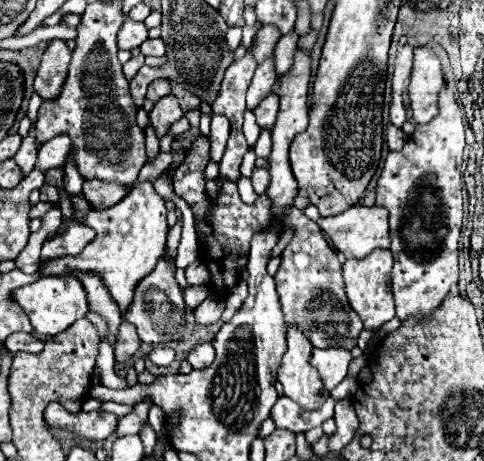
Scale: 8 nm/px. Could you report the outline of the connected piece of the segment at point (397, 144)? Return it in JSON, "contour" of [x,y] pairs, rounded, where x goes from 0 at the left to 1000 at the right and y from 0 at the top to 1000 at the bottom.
{"contour":[[[804,271],[804,280],[800,280],[800,315],[804,315],[808,328],[829,323],[837,315],[837,302],[841,302],[841,293],[833,289],[833,280],[820,280],[816,271]]]}

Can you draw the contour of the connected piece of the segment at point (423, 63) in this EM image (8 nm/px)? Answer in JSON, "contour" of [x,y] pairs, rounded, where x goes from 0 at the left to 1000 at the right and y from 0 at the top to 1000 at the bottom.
{"contour":[[[882,102],[857,106],[857,137],[849,180],[841,193],[845,232],[853,241],[857,267],[886,267],[903,249],[907,241],[903,210],[915,184],[919,171],[903,119]]]}

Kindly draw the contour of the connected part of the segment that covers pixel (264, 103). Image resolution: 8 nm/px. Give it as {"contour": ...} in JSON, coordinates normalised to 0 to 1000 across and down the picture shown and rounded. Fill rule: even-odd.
{"contour":[[[556,202],[548,215],[535,219],[535,228],[523,236],[527,254],[531,254],[531,271],[539,280],[560,284],[568,271],[568,254],[576,241],[576,210],[568,210],[568,202]]]}

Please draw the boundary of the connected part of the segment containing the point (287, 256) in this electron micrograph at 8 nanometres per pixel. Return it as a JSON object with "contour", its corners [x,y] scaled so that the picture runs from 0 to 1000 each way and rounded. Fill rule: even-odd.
{"contour":[[[610,449],[589,466],[589,492],[610,492],[610,510],[581,553],[585,570],[568,597],[568,614],[593,705],[626,714],[647,753],[709,753],[725,761],[738,748],[750,701],[713,644],[705,570],[692,544],[671,523],[659,488]]]}

